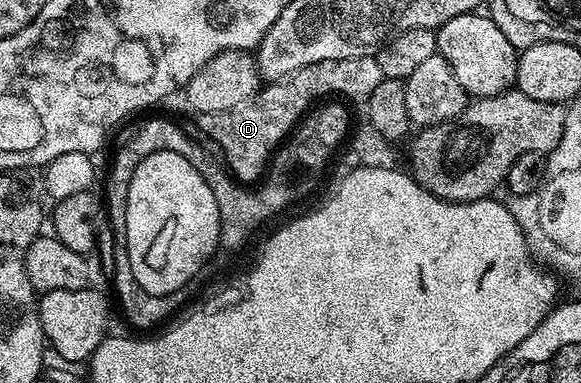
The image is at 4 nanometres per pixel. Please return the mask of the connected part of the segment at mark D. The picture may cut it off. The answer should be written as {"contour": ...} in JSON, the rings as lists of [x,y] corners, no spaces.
{"contour":[[[375,55],[334,58],[306,66],[285,79],[265,83],[251,100],[230,110],[199,114],[198,122],[201,130],[220,147],[228,172],[240,182],[256,182],[265,175],[274,153],[313,105],[331,97],[331,92],[337,92],[335,95],[340,98],[349,96],[352,100],[367,101],[368,96],[374,94],[378,82],[385,79]]]}

